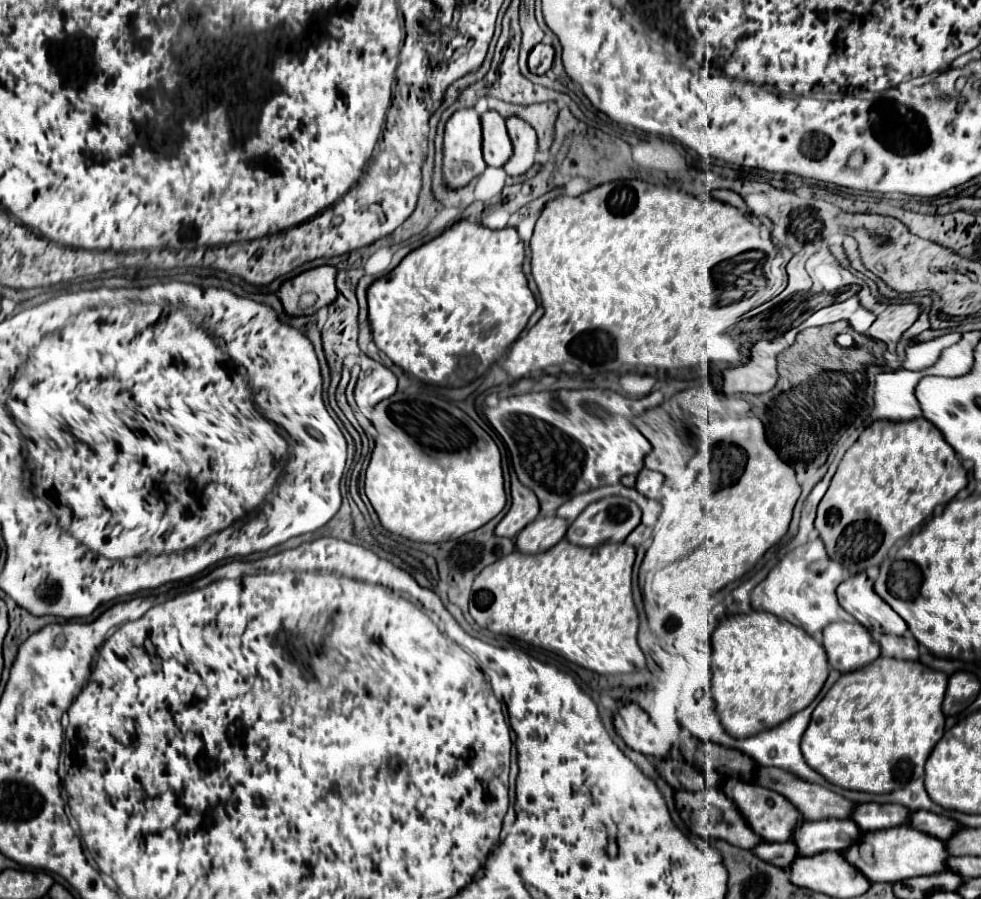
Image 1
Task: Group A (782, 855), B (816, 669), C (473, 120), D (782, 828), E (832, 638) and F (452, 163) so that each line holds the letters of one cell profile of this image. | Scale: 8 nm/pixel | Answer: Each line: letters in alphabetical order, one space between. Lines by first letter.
A
B
C F
D
E

